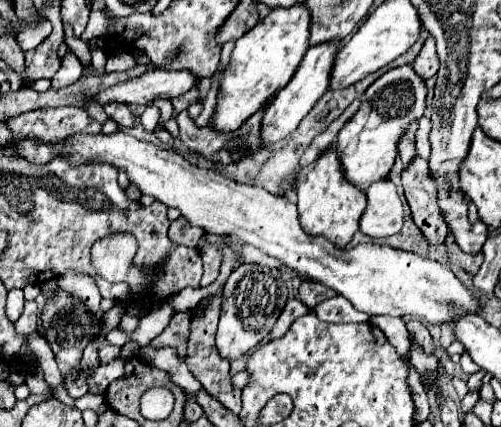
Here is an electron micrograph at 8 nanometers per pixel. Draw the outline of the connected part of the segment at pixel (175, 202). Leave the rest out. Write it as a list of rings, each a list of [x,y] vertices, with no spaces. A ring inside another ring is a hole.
[[[123,131],[113,135],[75,135],[67,143],[53,147],[23,139],[19,141],[19,149],[35,165],[47,163],[61,153],[69,155],[73,165],[93,159],[117,169],[123,167],[129,181],[135,183],[141,193],[153,195],[167,207],[177,207],[191,225],[197,225],[207,233],[237,237],[241,243],[257,247],[259,251],[283,261],[295,273],[309,275],[317,283],[335,289],[363,313],[411,317],[423,323],[447,323],[455,315],[479,311],[479,301],[463,287],[447,265],[389,245],[359,243],[353,249],[339,249],[321,235],[307,235],[299,225],[297,205],[285,195],[273,195],[261,187],[227,179],[213,169],[201,169],[191,165],[173,149],[143,143]],[[133,151],[137,153],[135,159]],[[449,305],[455,309],[449,309]]]

